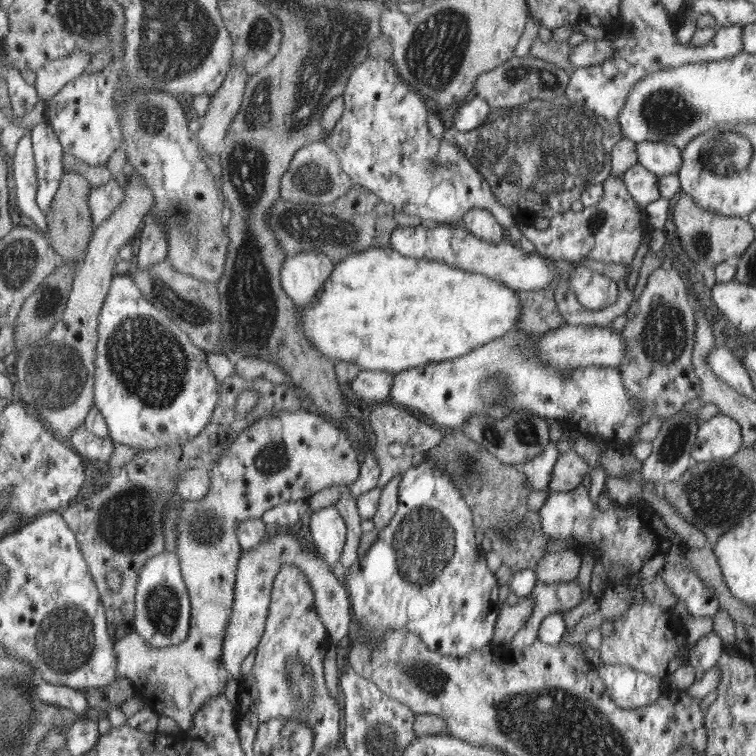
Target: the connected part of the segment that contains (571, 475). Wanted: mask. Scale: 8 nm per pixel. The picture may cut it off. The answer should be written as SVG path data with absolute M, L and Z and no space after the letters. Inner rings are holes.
M574 450L564 452L554 465L549 488L552 491L573 491L574 488L580 487L586 474L588 464L584 462L584 457L580 457Z

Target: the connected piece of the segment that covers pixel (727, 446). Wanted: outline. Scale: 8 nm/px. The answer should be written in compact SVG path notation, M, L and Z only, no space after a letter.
M718 414L703 421L691 453L694 463L732 458L743 446L741 425L726 415Z

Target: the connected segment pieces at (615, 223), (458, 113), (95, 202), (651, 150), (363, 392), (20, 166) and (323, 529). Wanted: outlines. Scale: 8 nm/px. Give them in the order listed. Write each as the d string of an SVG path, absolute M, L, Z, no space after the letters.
M611 174L603 182L603 189L601 199L594 206L584 207L579 212L568 210L557 214L549 219L546 230L538 230L534 224L521 225L521 234L534 243L538 254L550 259L571 262L592 259L605 264L630 265L638 250L640 238L646 232L646 228L642 226L642 208L629 193L622 174Z
M476 96L462 105L460 110L450 111L447 116L443 117L446 127L468 132L480 126L489 116L491 110L492 107L486 101Z
M116 179L90 190L90 210L94 210L96 227L108 219L124 200L124 188Z
M666 142L637 143L638 163L656 176L677 174L685 160L684 150Z
M361 369L350 384L351 392L356 394L364 405L374 400L386 403L396 373L398 372Z
M31 135L23 136L17 142L15 151L15 155L11 158L10 168L14 170L18 211L26 214L38 230L47 233L49 226L45 214L36 202L37 168Z
M334 505L328 506L314 512L308 526L310 540L314 548L317 548L317 554L326 560L330 569L334 569L336 563L340 562L348 541L348 524L345 522L345 517Z

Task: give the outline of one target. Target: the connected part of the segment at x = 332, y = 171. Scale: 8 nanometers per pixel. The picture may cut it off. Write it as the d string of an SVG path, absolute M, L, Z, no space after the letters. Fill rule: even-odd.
M325 140L308 143L294 154L288 172L281 178L281 198L293 203L307 203L311 206L328 208L335 205L341 197L354 190L355 182L343 170L341 158Z

